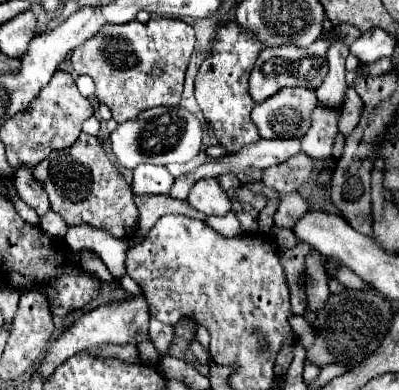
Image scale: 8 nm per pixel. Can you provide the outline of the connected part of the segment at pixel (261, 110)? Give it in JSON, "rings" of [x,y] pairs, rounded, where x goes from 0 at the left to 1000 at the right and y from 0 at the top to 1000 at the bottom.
{"rings":[[[714,226],[644,267],[629,287],[629,308],[649,328],[654,354],[759,354],[779,318],[779,287],[794,267],[789,236],[769,226]]]}

